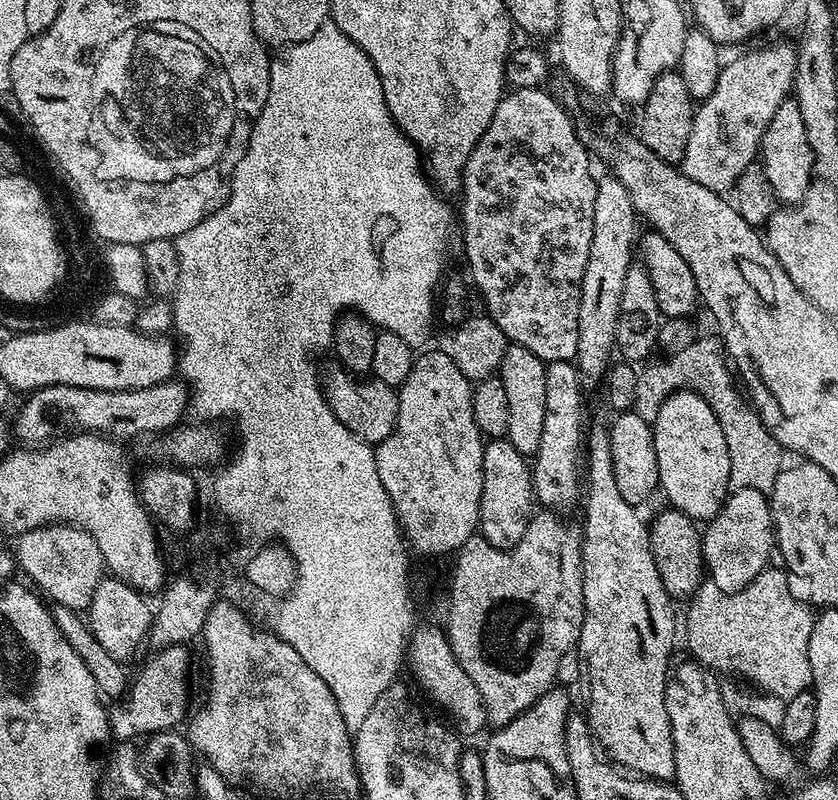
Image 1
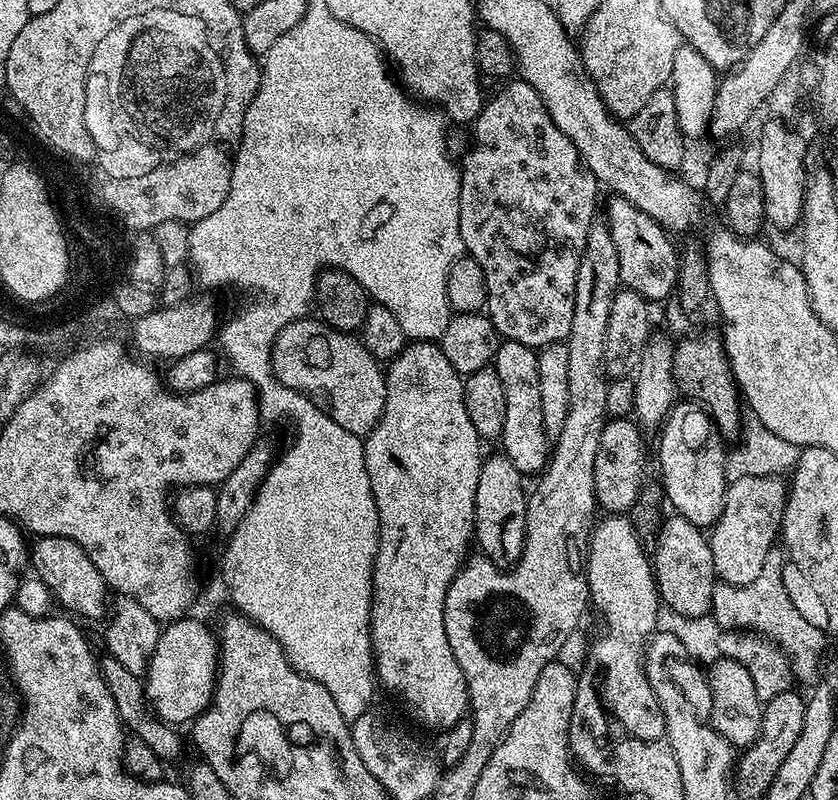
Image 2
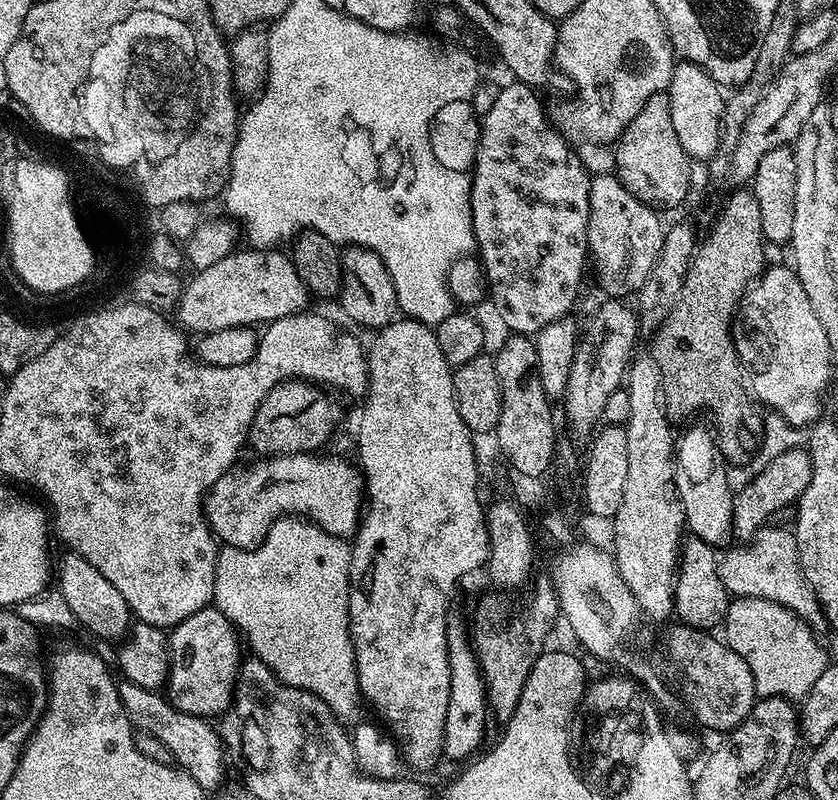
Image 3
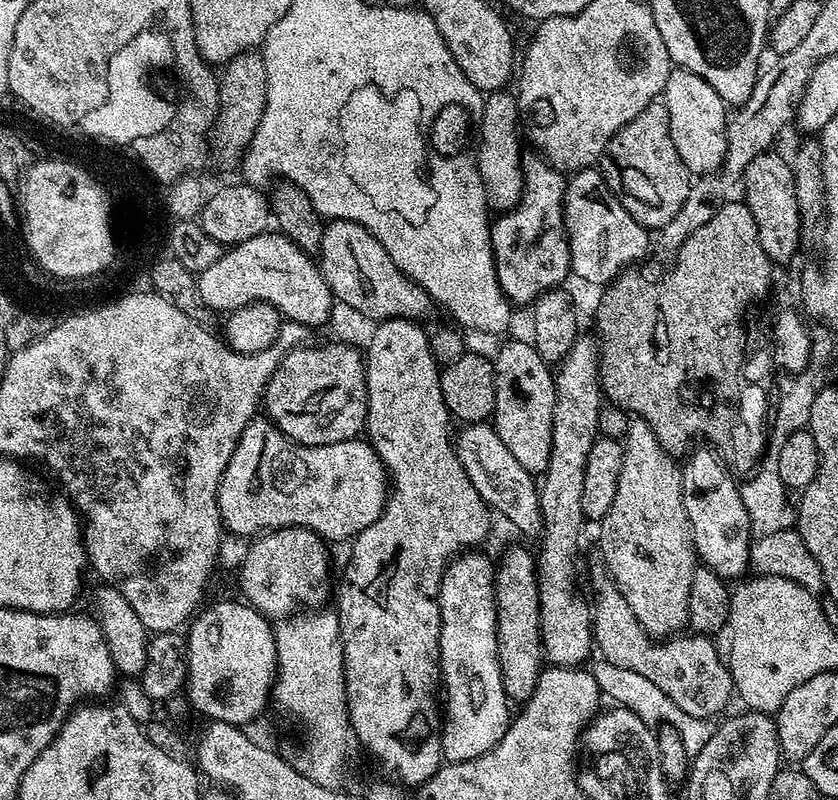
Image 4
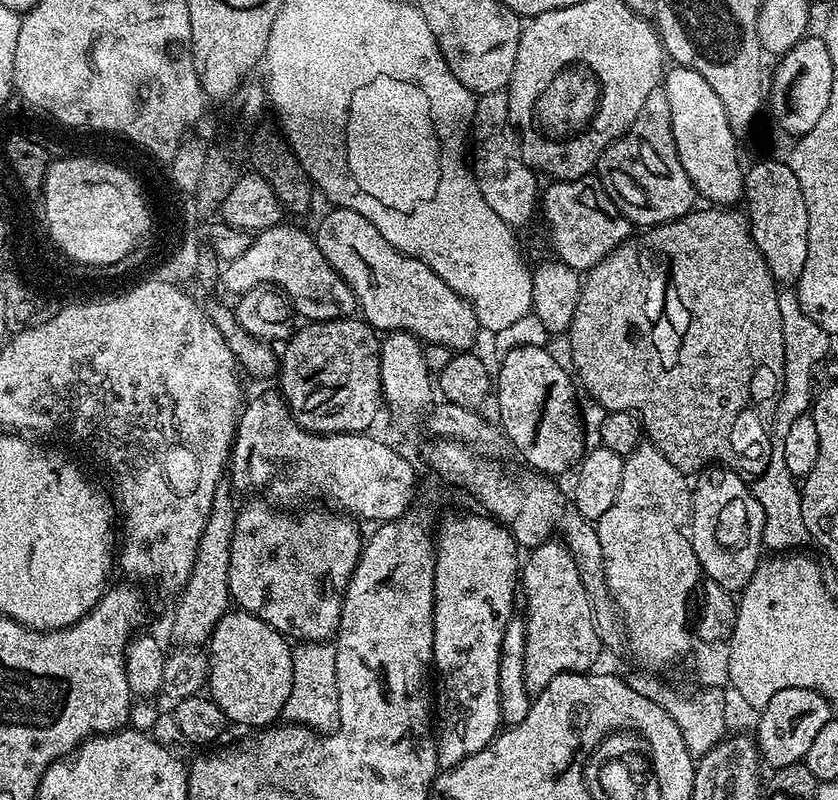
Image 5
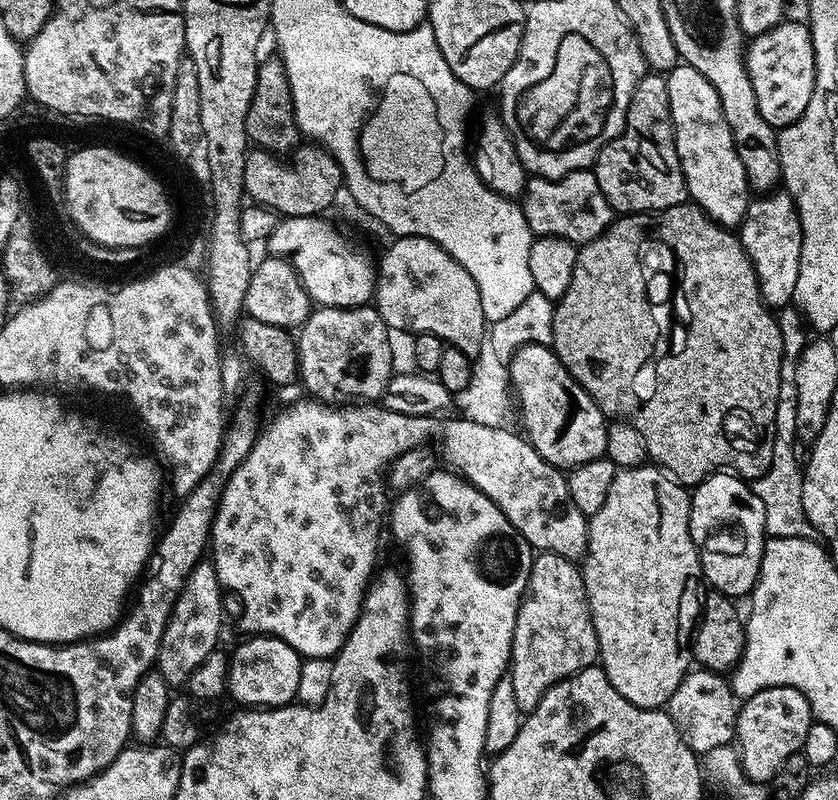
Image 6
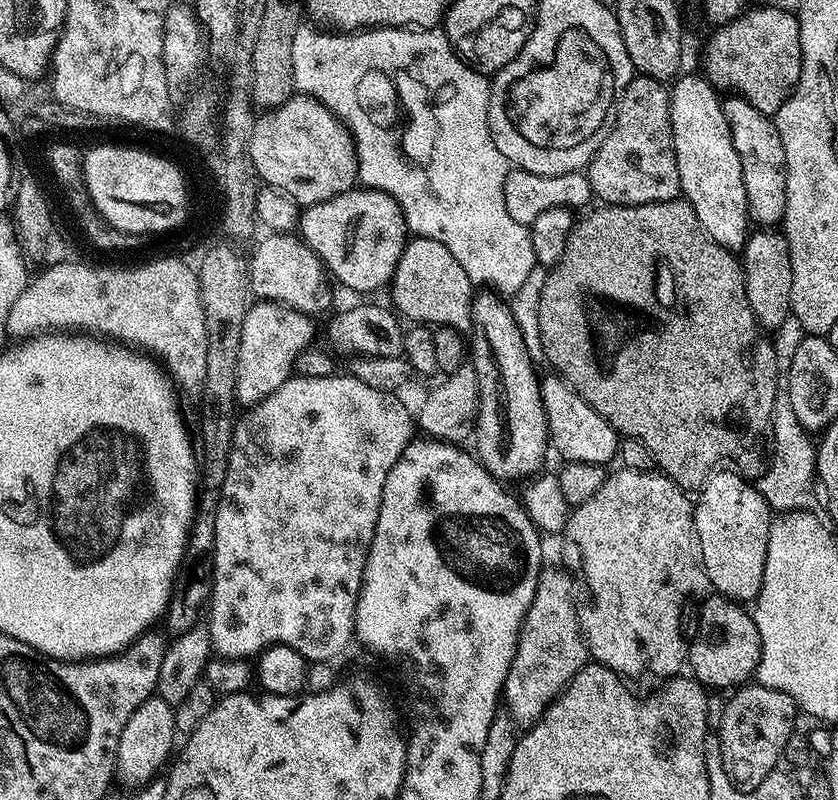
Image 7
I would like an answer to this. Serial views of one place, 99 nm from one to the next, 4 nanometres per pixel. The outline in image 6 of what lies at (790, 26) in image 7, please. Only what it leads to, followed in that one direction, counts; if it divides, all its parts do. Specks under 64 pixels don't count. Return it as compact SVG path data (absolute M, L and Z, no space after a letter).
M788 18L774 32L771 39L768 36L754 36L747 41L744 65L750 74L754 98L758 98L758 110L762 110L762 118L766 118L772 128L779 130L794 123L806 110L816 85L816 59L807 23L800 21L799 24Z

